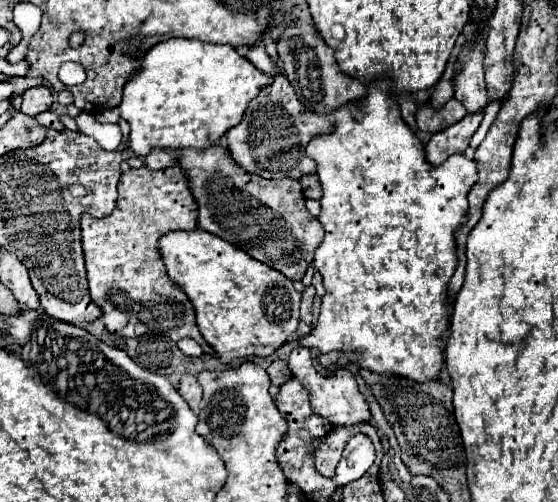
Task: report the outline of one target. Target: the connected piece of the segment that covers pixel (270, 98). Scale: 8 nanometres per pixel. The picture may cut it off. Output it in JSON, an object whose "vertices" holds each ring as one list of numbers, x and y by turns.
{"vertices":[[240,45,236,47,236,51,240,55,244,55,248,61,252,61,262,73,268,75,276,75,276,83,268,85,262,95,258,95,246,109,242,123,238,127,234,127,226,133,228,137,228,151,234,157,234,161,248,173,266,177,266,179,284,179,284,177,292,177,292,179,300,179,304,173,314,173,316,171,316,163,310,161,310,157,304,153,308,141,312,135,320,135,320,133,330,133,332,131,332,119,330,115,318,115,318,113,310,113,304,109,304,105,298,101,298,97,294,95,292,85,288,83,288,79,278,73,278,65,270,59,270,55,266,53,266,49,262,45]]}

